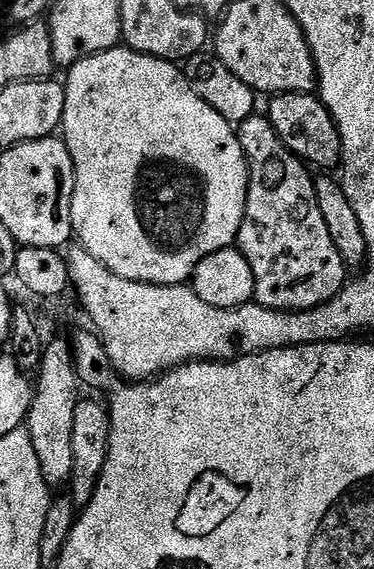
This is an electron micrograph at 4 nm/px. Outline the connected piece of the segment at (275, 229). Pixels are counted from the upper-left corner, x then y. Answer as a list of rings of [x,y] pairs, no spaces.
[[[254,115],[249,117],[246,121],[242,121],[236,126],[236,131],[237,138],[243,147],[245,158],[249,164],[249,194],[247,195],[247,203],[245,204],[245,218],[241,224],[240,231],[237,232],[235,245],[236,248],[241,250],[242,255],[249,260],[251,271],[255,275],[253,301],[268,309],[278,309],[284,313],[301,313],[305,309],[318,309],[319,306],[328,303],[340,289],[345,288],[347,284],[347,276],[345,277],[347,266],[344,259],[339,255],[339,251],[335,251],[335,243],[331,243],[331,234],[327,231],[327,223],[323,223],[323,215],[319,212],[319,203],[317,202],[315,187],[313,186],[314,178],[312,176],[309,177],[310,170],[307,168],[305,162],[299,160],[279,139],[275,127],[271,127],[268,116],[261,115],[260,117],[260,115]]]

